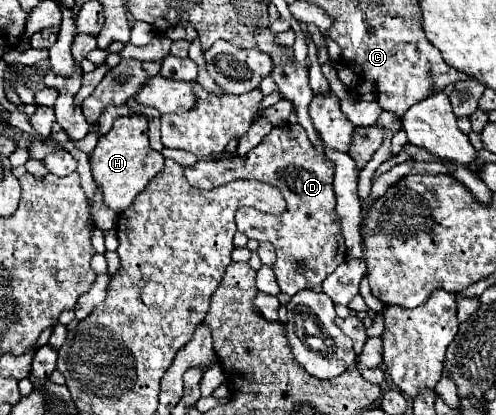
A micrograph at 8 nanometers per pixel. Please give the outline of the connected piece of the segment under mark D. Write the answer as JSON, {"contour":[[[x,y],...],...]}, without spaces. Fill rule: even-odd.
{"contour":[[[299,123],[291,125],[281,125],[281,127],[273,127],[271,133],[255,147],[251,149],[247,155],[243,157],[231,157],[231,159],[219,159],[219,161],[197,161],[193,167],[185,169],[185,177],[189,181],[189,185],[199,187],[199,189],[213,189],[219,185],[225,185],[229,181],[237,181],[237,179],[257,179],[257,181],[265,181],[273,187],[277,187],[281,191],[281,195],[287,201],[287,211],[279,217],[263,213],[263,211],[255,211],[253,207],[243,207],[235,213],[235,223],[237,229],[241,233],[245,233],[249,239],[257,239],[257,241],[269,241],[275,247],[277,253],[277,261],[273,265],[279,289],[287,295],[295,295],[303,289],[313,289],[313,291],[321,291],[321,283],[327,275],[331,275],[343,261],[345,261],[345,243],[343,243],[343,233],[339,229],[337,217],[335,217],[335,191],[333,191],[333,161],[329,161],[327,157],[321,157],[309,137],[305,137],[305,129],[301,129]],[[301,261],[305,263],[305,271],[299,273],[295,271],[295,263]]]}

